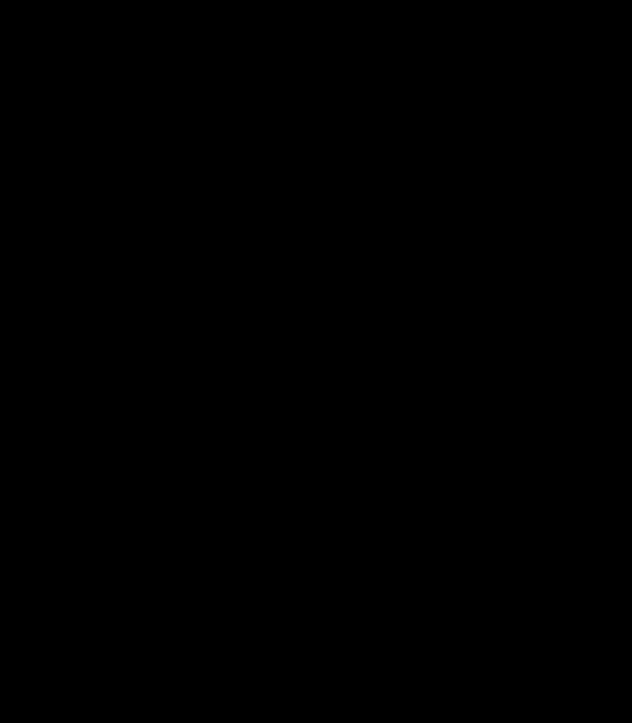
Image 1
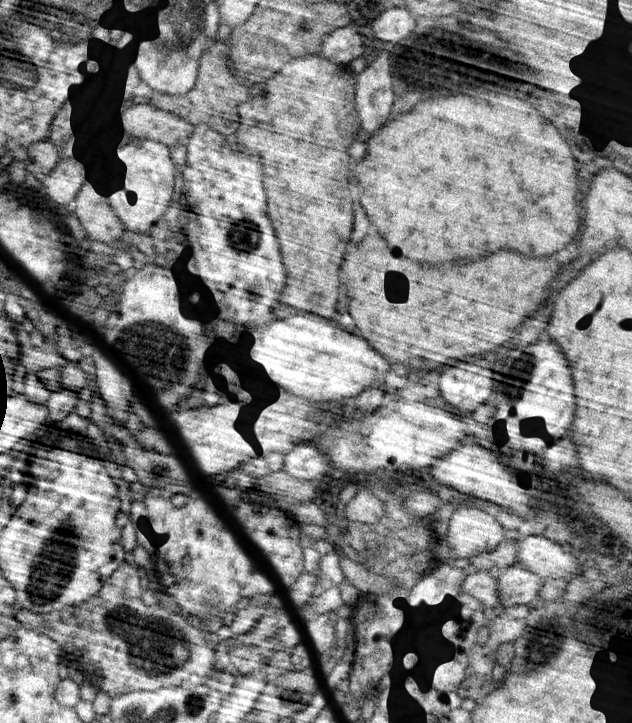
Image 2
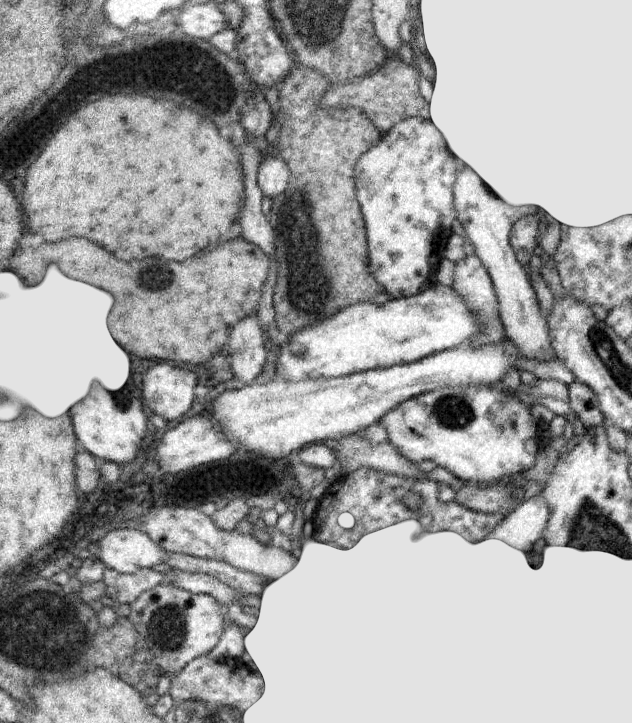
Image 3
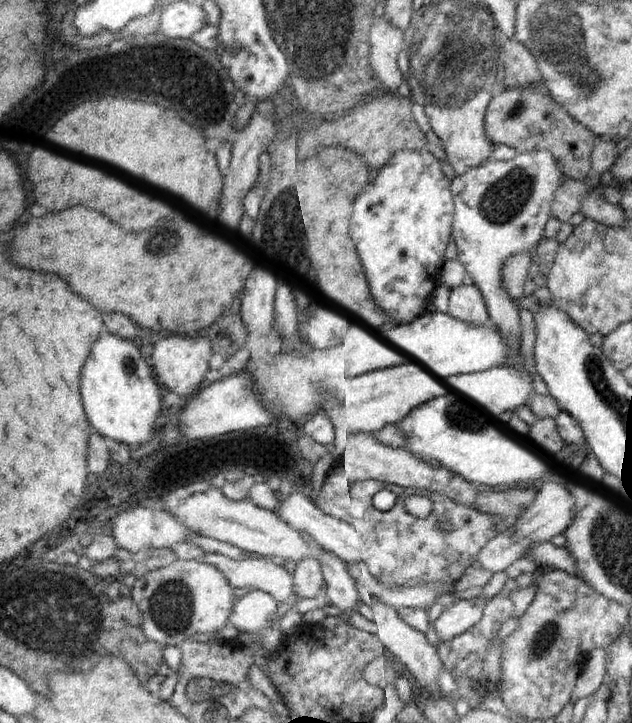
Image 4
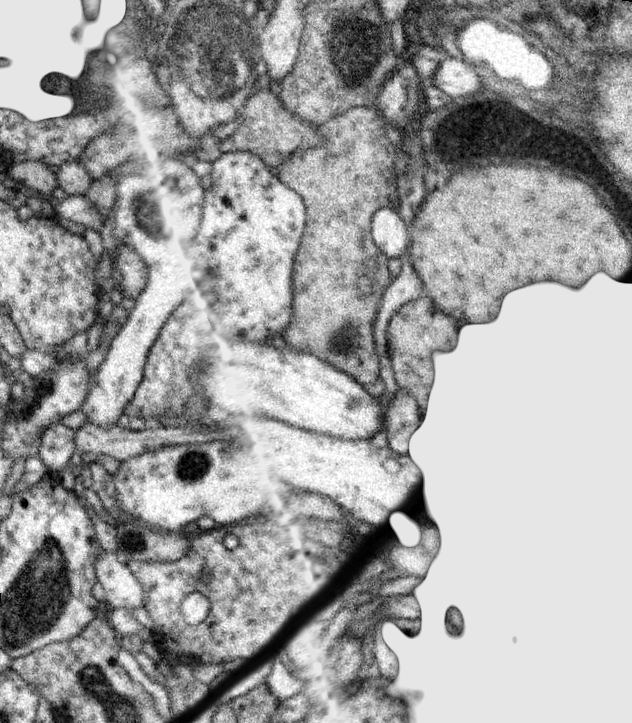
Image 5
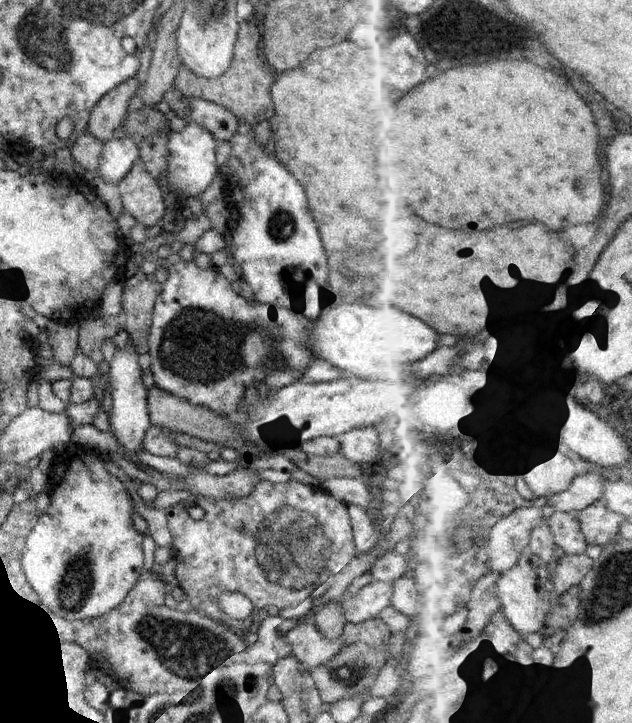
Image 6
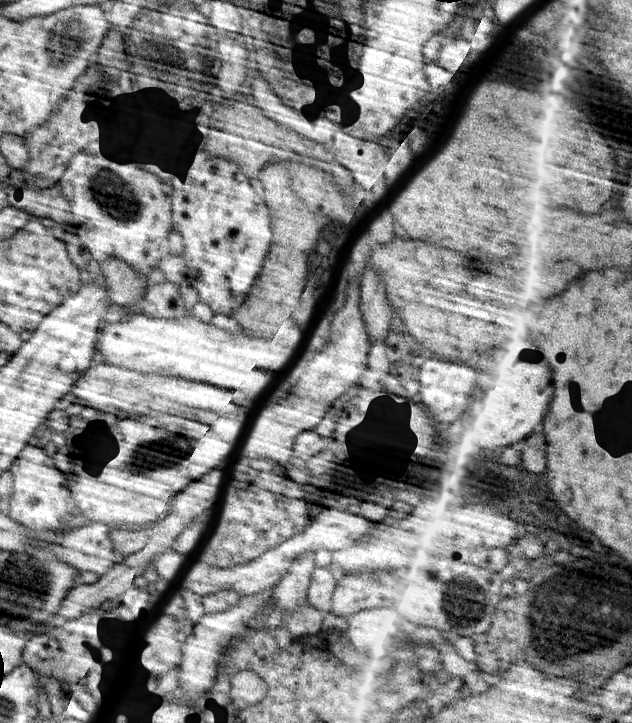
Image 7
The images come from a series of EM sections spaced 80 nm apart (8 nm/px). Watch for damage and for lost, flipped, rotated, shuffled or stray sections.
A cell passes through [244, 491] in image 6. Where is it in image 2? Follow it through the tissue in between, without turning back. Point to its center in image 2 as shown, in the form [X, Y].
[156, 469]

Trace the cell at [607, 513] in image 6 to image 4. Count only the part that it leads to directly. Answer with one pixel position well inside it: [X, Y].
[137, 563]

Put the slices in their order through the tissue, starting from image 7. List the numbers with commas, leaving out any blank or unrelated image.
7, 4, 3, 5, 2, 6

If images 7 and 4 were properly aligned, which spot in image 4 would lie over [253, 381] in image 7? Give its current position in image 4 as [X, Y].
[410, 375]

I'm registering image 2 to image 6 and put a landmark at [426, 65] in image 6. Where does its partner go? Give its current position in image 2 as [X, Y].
[396, 93]

